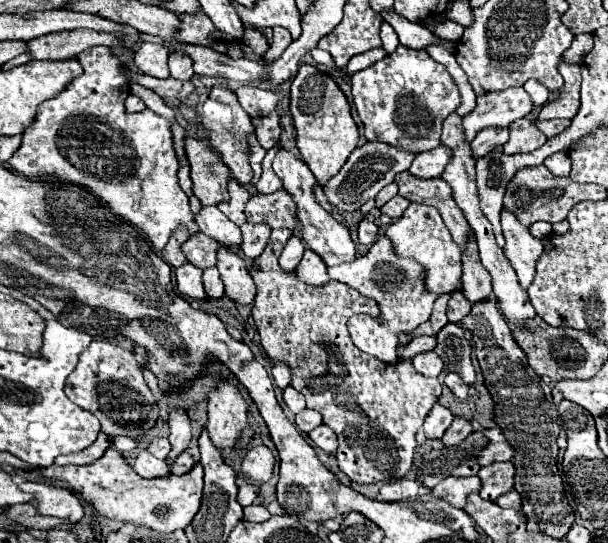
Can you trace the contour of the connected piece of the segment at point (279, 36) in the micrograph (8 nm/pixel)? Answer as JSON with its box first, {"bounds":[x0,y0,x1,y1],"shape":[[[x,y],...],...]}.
{"bounds":[262,26,292,64],"shape":[[[274,26],[274,34],[272,34],[272,42],[268,52],[262,56],[262,60],[266,60],[266,64],[270,64],[270,60],[276,60],[278,56],[282,56],[282,52],[290,46],[292,36],[288,30],[284,30],[282,26]]]}

